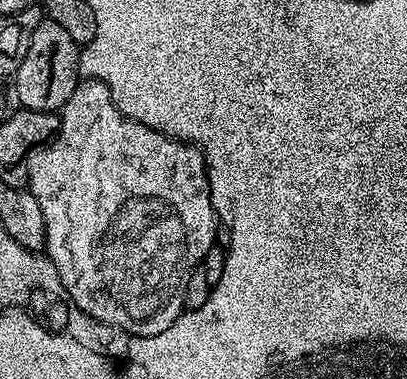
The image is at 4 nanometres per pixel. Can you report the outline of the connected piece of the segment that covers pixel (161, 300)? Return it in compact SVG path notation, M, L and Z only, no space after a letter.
M86 78L79 81L78 87L68 96L68 100L62 106L58 120L58 132L46 143L45 146L37 146L24 163L26 178L30 181L28 193L36 196L40 204L40 212L44 212L44 228L46 229L45 253L51 264L56 268L68 296L78 305L88 317L106 326L115 326L123 330L125 334L139 334L142 338L149 338L152 334L164 332L164 328L171 326L179 314L176 313L174 292L178 286L178 266L174 266L174 186L180 186L180 182L204 182L204 175L208 173L206 157L197 145L175 141L169 134L162 134L158 130L148 128L140 124L134 118L121 114L110 95L110 89L96 78Z

